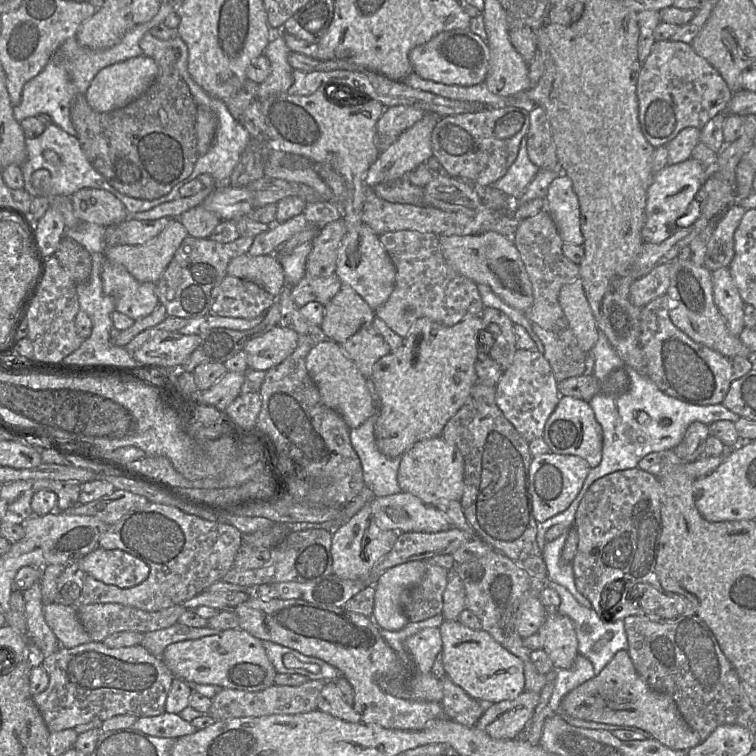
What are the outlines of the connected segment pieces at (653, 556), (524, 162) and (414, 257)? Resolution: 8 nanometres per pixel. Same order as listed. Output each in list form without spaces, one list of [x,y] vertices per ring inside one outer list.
[[[639,467],[618,470],[593,482],[576,511],[573,528],[578,533],[577,552],[572,562],[576,589],[591,603],[591,608],[604,621],[615,622],[627,616],[645,616],[636,603],[631,603],[628,591],[637,583],[652,585],[659,592],[682,603],[683,617],[695,614],[692,603],[683,595],[666,591],[656,574],[656,563],[662,532],[662,485],[656,475]]]
[[[525,135],[521,139],[519,151],[513,164],[500,179],[489,186],[504,192],[510,200],[517,200],[525,192],[538,171],[539,168],[528,157]]]
[[[401,230],[378,235],[396,270],[395,286],[388,300],[375,314],[393,332],[406,338],[413,324],[423,317],[453,326],[469,316],[481,315],[484,305],[477,284],[457,273],[446,262],[439,236],[415,230]]]

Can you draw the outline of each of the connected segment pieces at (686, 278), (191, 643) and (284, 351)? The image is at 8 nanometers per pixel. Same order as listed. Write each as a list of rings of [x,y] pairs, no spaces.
[[[674,259],[670,262],[670,285],[666,295],[669,298],[671,321],[693,341],[725,356],[753,357],[753,353],[740,338],[728,330],[714,302],[712,272],[707,268],[695,265],[690,259]]]
[[[240,628],[170,644],[163,652],[162,661],[175,678],[185,682],[218,685],[248,692],[262,691],[272,686],[277,674],[262,641]]]
[[[275,326],[246,343],[244,351],[248,367],[267,371],[282,363],[296,349],[298,334],[289,328]]]

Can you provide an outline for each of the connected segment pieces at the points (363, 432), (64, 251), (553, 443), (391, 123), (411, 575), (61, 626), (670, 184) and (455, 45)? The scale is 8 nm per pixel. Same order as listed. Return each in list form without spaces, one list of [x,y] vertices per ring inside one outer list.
[[[378,411],[359,427],[351,429],[350,441],[360,459],[365,486],[373,492],[375,497],[391,496],[401,492],[401,488],[398,484],[398,470],[401,459],[388,458],[379,451],[374,435],[374,426],[377,418]]]
[[[63,236],[54,255],[76,285],[87,282],[92,270],[92,254],[82,245]]]
[[[561,395],[555,410],[545,424],[543,439],[552,453],[579,456],[585,459],[591,468],[595,468],[602,461],[602,427],[596,420],[590,402],[585,400]]]
[[[407,105],[386,107],[376,124],[378,135],[398,137],[424,116],[425,112]]]
[[[410,561],[386,570],[375,587],[372,619],[379,629],[399,631],[410,621],[403,611],[404,594],[424,578],[427,562]]]
[[[47,603],[43,606],[43,612],[47,625],[62,647],[73,648],[91,641],[75,606]]]
[[[691,157],[683,162],[667,165],[661,171],[654,174],[647,193],[646,218],[642,229],[644,243],[661,243],[675,232],[678,220],[682,219],[681,222],[689,221],[686,215],[691,203],[698,197],[707,173],[708,171],[702,164]]]
[[[467,29],[441,32],[409,53],[413,73],[423,79],[447,85],[473,86],[486,78],[489,47],[478,35]]]

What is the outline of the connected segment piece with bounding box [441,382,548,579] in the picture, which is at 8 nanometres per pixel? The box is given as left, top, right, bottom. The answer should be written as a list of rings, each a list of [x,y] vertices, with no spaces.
[[[476,383],[457,413],[445,425],[441,438],[455,446],[464,459],[464,490],[460,500],[464,515],[476,535],[518,567],[539,579],[547,578],[547,568],[537,543],[537,522],[532,511],[529,469],[532,455],[527,440],[506,419],[496,403],[496,387]]]

